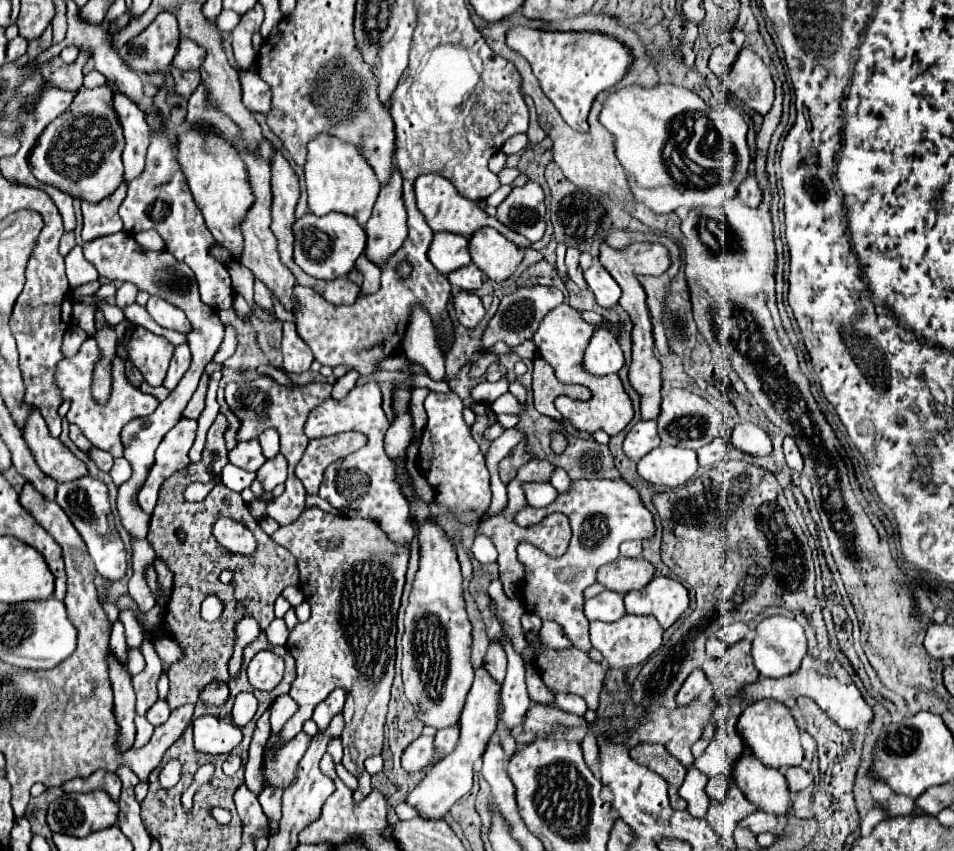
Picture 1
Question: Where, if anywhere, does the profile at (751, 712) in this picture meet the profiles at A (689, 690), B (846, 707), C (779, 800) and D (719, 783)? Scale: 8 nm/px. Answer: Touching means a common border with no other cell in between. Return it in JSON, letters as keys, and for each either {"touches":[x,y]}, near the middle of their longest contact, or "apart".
{"A":"apart","B":{"touches":[770,698]},"C":{"touches":[761,760]},"D":"apart"}

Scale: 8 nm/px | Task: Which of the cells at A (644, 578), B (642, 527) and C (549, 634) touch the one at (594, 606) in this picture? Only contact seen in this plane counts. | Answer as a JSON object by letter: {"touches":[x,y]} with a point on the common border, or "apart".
{"A":{"touches":[614,590]},"B":{"touches":[583,611]},"C":"apart"}

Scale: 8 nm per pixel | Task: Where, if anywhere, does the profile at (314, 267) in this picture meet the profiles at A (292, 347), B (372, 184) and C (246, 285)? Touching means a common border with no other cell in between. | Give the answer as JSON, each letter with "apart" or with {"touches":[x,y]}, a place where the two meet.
{"A":"apart","B":{"touches":[341,212]},"C":"apart"}

